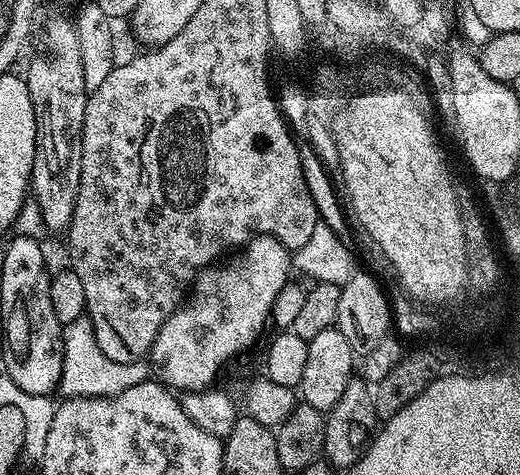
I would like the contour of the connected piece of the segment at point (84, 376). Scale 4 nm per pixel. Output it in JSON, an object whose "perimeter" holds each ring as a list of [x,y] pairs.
{"perimeter":[[[89,317],[72,320],[72,324],[63,326],[63,372],[59,378],[57,389],[61,397],[67,398],[111,398],[128,388],[136,388],[136,384],[147,381],[152,370],[145,361],[117,362],[108,360],[104,352],[100,352],[100,344],[96,344],[94,329]]]}

